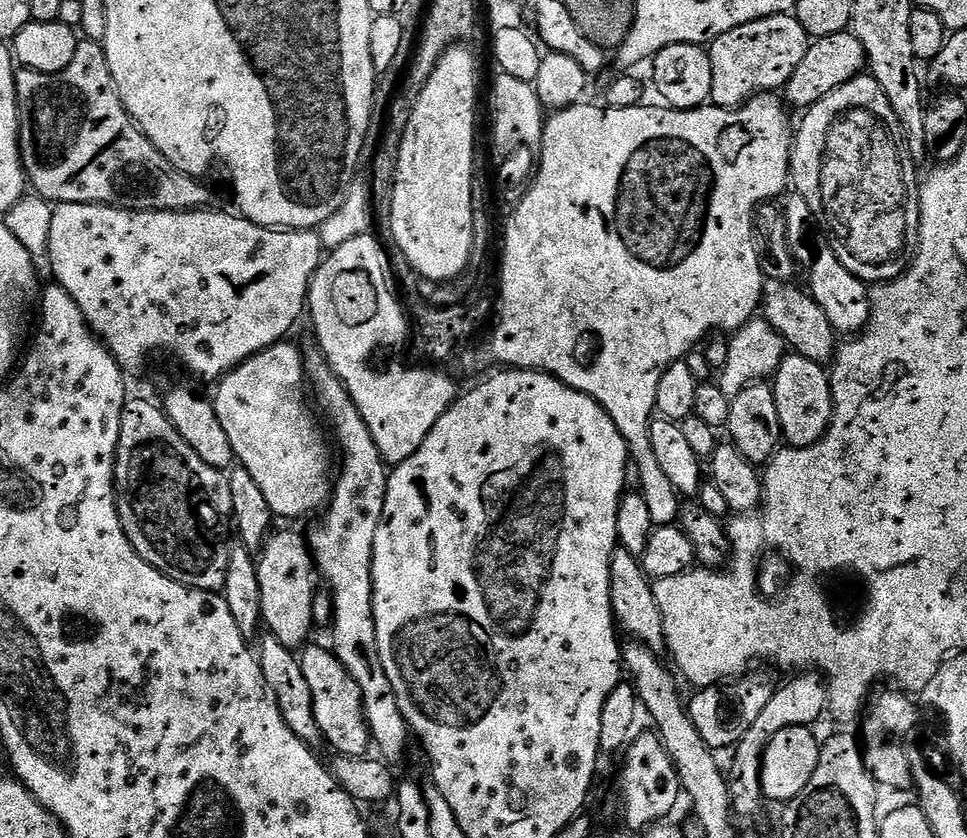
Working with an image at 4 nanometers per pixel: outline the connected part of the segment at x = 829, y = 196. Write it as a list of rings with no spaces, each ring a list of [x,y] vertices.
[[[861,74],[838,86],[838,90],[830,90],[826,98],[809,106],[801,116],[792,137],[791,187],[796,187],[808,204],[811,219],[820,223],[819,231],[828,247],[850,274],[868,286],[898,279],[909,266],[920,233],[920,186],[917,165],[904,143],[894,106],[871,74]]]

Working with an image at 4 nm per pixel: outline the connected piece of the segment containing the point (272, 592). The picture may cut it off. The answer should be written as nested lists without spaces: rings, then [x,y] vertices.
[[[278,532],[275,534],[271,533],[266,539],[259,551],[257,560],[256,560],[256,572],[257,572],[257,580],[259,586],[259,604],[260,604],[260,617],[263,625],[266,627],[268,626],[269,630],[267,630],[277,641],[284,645],[286,648],[291,648],[293,650],[299,649],[302,645],[307,643],[307,636],[311,630],[314,628],[314,621],[313,621],[313,598],[316,595],[316,589],[312,586],[312,559],[309,551],[301,544],[298,544],[297,540],[288,532]]]

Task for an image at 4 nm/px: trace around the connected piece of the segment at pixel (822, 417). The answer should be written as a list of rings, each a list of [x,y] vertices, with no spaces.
[[[795,354],[785,355],[771,377],[770,387],[783,443],[793,448],[817,444],[832,420],[832,383],[825,365]]]

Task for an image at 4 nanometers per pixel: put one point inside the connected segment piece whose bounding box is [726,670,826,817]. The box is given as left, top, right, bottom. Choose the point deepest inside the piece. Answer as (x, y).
(798, 704)

